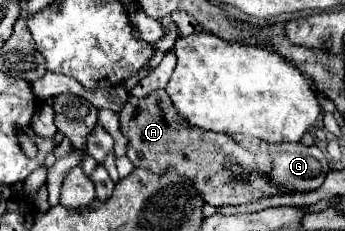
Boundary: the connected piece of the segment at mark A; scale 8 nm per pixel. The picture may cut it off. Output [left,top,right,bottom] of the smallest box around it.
[120,90,292,208]

